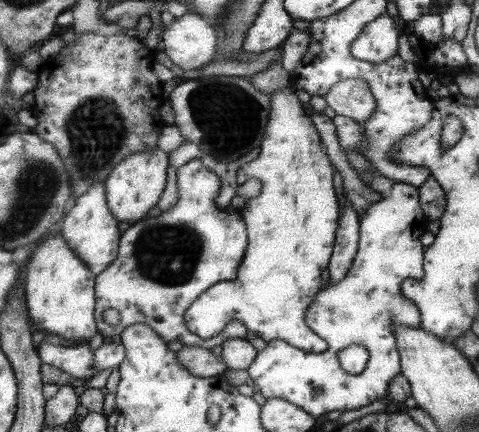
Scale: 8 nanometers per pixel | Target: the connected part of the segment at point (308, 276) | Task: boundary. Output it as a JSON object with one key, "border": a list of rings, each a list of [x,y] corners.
{"border":[[[289,86],[281,88],[275,92],[275,94],[270,96],[271,99],[271,113],[269,114],[269,121],[265,128],[265,135],[263,136],[262,144],[260,145],[261,152],[259,156],[252,160],[249,163],[241,166],[238,173],[238,183],[243,184],[247,179],[255,177],[263,183],[261,192],[258,196],[247,199],[244,208],[239,211],[240,215],[245,218],[246,231],[249,236],[249,246],[246,248],[246,254],[243,257],[241,264],[238,269],[238,277],[234,281],[221,281],[214,284],[205,292],[203,292],[195,302],[191,304],[190,309],[186,313],[186,324],[192,332],[195,332],[195,335],[201,336],[204,340],[211,337],[219,335],[221,330],[226,329],[227,324],[231,320],[239,320],[247,326],[249,331],[253,331],[257,337],[261,337],[265,341],[269,340],[283,340],[286,345],[292,345],[298,351],[303,351],[306,353],[321,354],[324,353],[329,344],[326,340],[321,339],[310,325],[307,324],[307,308],[311,307],[311,302],[314,301],[315,295],[318,295],[318,292],[324,287],[324,281],[321,281],[321,273],[327,269],[329,265],[329,259],[331,259],[334,254],[334,244],[335,239],[338,234],[338,222],[340,219],[340,207],[337,207],[337,193],[333,189],[333,164],[327,156],[327,152],[323,147],[323,142],[319,137],[319,132],[315,128],[315,124],[311,121],[311,116],[305,114],[305,106],[297,98],[295,91],[291,90]]]}

